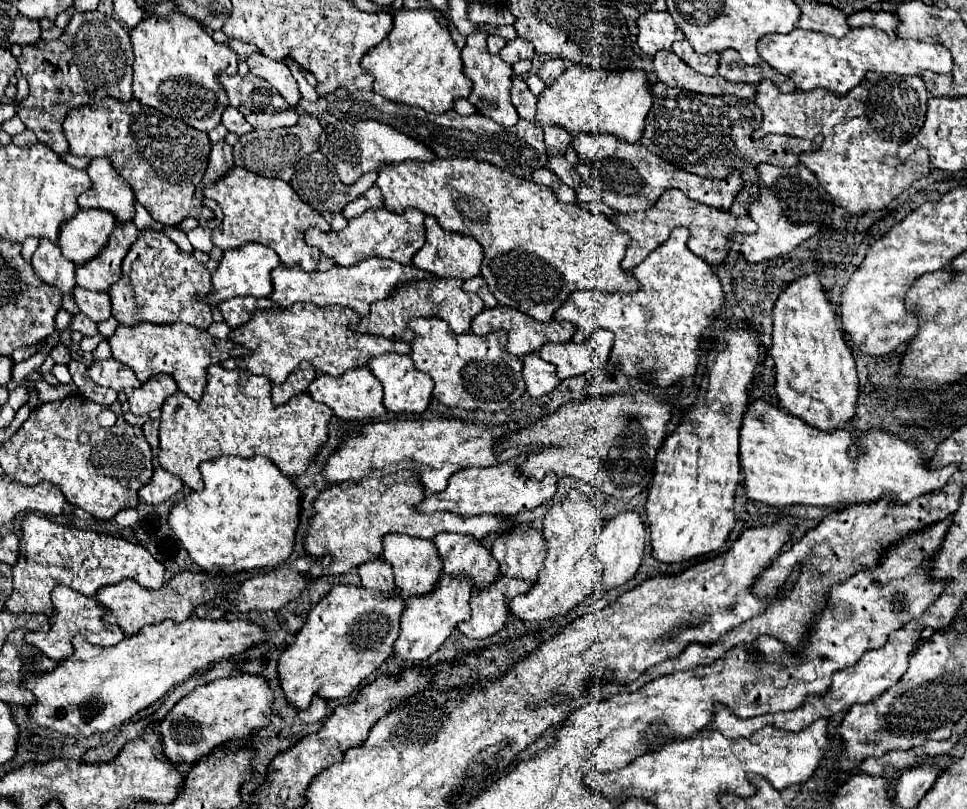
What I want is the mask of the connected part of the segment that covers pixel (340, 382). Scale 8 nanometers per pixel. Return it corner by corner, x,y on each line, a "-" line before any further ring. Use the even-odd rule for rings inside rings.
354,367
338,377
328,377
328,373
318,373
314,383
308,387
308,393
312,395
314,401
332,407
332,411
346,421
378,419
386,415
386,407
382,403
382,383
380,379
376,379
376,375
368,371
368,367

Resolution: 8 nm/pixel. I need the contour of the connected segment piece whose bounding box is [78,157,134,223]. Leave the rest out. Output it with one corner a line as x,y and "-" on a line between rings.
104,157
92,159
86,173
92,179
92,187
78,197
80,209
106,209
118,223
130,221
134,215
134,193
118,171
114,171
112,163

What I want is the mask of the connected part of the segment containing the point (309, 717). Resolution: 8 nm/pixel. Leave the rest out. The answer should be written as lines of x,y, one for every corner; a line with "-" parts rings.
312,697
312,703
306,711
298,711
298,717
304,723
318,723
320,719
326,717
326,701
320,697

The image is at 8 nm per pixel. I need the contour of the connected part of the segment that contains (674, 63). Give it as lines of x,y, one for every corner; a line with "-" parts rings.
660,51
654,55
654,73
658,81
666,83
668,87
680,87
680,89
702,93
702,95
730,93
730,95
750,99
750,101
754,101
754,95
756,95
756,87
748,83
730,83
722,79
720,75
708,77
708,75
696,73
672,51

